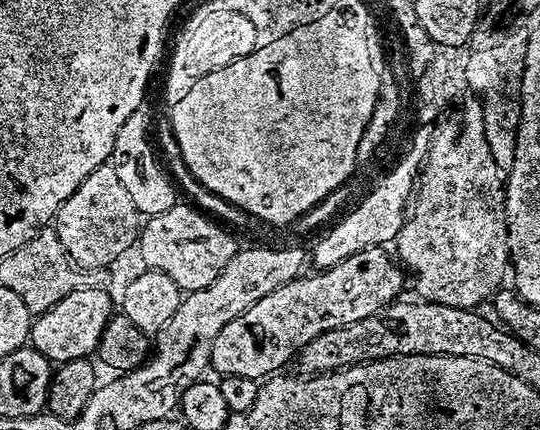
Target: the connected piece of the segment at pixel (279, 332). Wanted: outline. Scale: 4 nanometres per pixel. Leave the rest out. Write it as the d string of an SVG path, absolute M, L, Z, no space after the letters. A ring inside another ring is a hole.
M375 246L328 270L312 272L309 278L301 276L287 282L270 292L270 296L262 296L258 304L250 304L246 312L234 316L234 320L218 332L212 349L211 369L216 369L217 375L230 378L267 379L283 371L280 369L287 362L291 363L314 336L366 320L366 316L374 316L385 306L392 305L401 297L404 278L405 271L397 265L393 255Z

